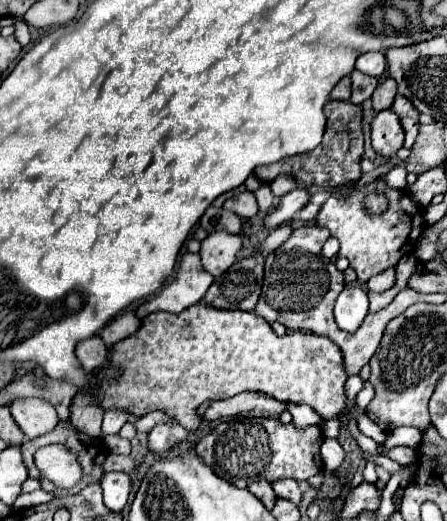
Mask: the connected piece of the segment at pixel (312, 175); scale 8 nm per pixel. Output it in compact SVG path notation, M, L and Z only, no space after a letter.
M332 100L324 106L324 114L328 118L326 134L320 146L316 146L312 152L306 152L302 156L290 156L284 160L278 160L274 164L258 166L254 174L262 182L272 182L278 174L292 174L298 182L306 186L344 186L346 182L358 182L360 180L360 158L364 152L364 136L362 136L362 108L352 102L340 102Z

